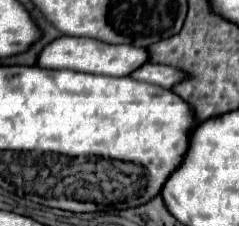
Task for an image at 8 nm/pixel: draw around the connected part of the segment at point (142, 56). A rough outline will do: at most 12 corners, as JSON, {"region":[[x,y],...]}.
{"region":[[60,37],[38,65],[126,77],[146,65],[148,49]]}

